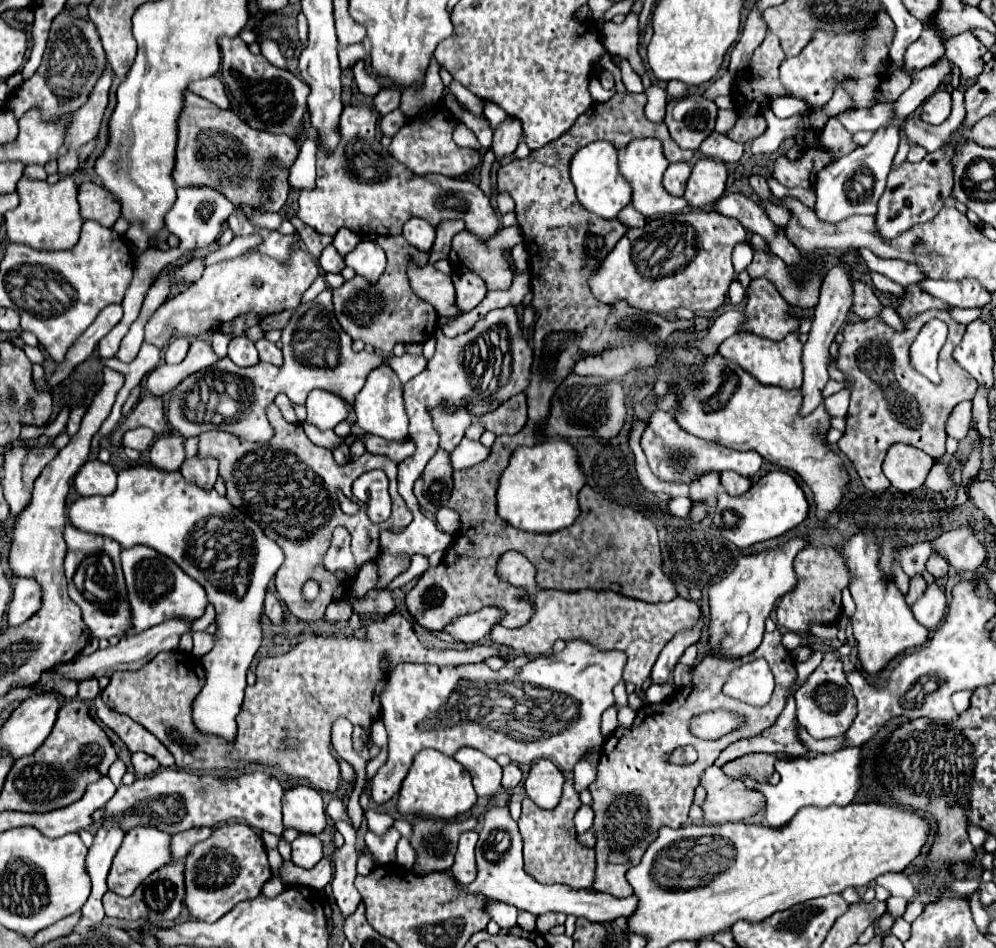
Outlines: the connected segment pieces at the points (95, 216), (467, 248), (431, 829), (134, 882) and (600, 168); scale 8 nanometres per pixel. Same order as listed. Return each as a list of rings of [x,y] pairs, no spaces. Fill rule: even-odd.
[[[81,183],[77,189],[77,201],[81,207],[81,217],[85,221],[97,221],[103,227],[113,227],[119,219],[117,201],[105,193],[105,189],[97,183]]]
[[[507,227],[507,229],[501,229],[497,231],[493,237],[489,239],[479,239],[477,235],[473,235],[471,231],[461,231],[453,237],[453,247],[451,247],[451,253],[449,253],[449,263],[453,265],[453,269],[457,273],[469,269],[473,273],[477,273],[485,285],[487,285],[487,291],[495,291],[495,289],[509,289],[511,285],[511,279],[513,279],[513,269],[505,257],[505,251],[509,251],[511,247],[515,247],[517,243],[521,243],[523,237],[521,237],[521,229],[519,227]]]
[[[419,819],[413,825],[411,845],[417,849],[419,871],[445,871],[453,865],[459,833],[475,829],[475,819],[461,823],[441,823],[433,819]]]
[[[141,827],[137,831],[137,837],[135,837],[135,829],[131,829],[125,835],[123,845],[119,847],[119,851],[113,859],[113,865],[111,865],[111,871],[107,877],[107,887],[117,895],[129,897],[139,887],[139,883],[143,879],[147,879],[153,871],[161,869],[167,863],[169,863],[169,835],[167,833],[161,833],[161,831],[151,829],[151,827],[145,827],[145,829]]]
[[[607,141],[589,143],[573,155],[573,159],[571,159],[571,181],[577,189],[579,203],[587,211],[591,211],[599,217],[613,219],[631,201],[629,183],[621,177],[621,173],[617,169],[617,149]]]

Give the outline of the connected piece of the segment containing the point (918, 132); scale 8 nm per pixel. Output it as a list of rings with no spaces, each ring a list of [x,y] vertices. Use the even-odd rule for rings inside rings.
[[[955,89],[953,91],[953,111],[941,125],[929,125],[925,123],[921,117],[905,117],[899,123],[899,131],[915,145],[925,147],[927,151],[935,151],[939,149],[939,145],[943,145],[945,141],[949,141],[949,135],[956,131],[965,116],[963,109],[963,91]]]

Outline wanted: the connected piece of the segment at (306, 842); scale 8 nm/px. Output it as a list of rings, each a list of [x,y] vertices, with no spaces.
[[[301,833],[291,843],[291,847],[293,847],[293,853],[291,853],[293,863],[303,867],[303,869],[311,869],[311,867],[315,867],[323,859],[323,845],[321,845],[317,835]]]

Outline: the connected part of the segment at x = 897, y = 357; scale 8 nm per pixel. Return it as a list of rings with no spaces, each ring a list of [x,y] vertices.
[[[931,309],[917,315],[907,323],[907,329],[903,333],[897,333],[883,321],[849,323],[843,331],[845,341],[839,349],[837,369],[847,377],[845,387],[851,393],[851,403],[845,417],[847,429],[837,447],[853,463],[863,485],[875,493],[881,493],[891,485],[881,471],[881,463],[893,443],[913,445],[935,459],[943,457],[945,421],[949,413],[957,403],[973,399],[977,389],[977,381],[969,375],[955,375],[955,379],[935,385],[927,377],[917,375],[917,371],[911,369],[909,347],[921,327],[931,319],[947,321],[949,337],[955,337],[955,343],[961,341],[965,325],[953,321],[947,311],[941,309]]]

